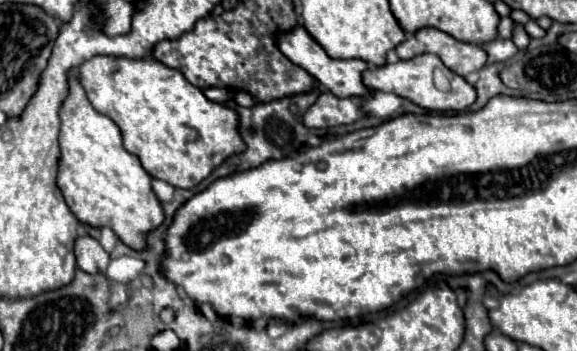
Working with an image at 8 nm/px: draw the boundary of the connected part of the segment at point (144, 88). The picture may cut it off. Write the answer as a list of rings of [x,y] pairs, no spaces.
[[[96,55],[78,67],[78,79],[92,107],[118,125],[126,151],[136,155],[152,177],[174,187],[198,185],[228,155],[244,147],[236,127],[236,113],[206,99],[180,71],[156,59]]]

